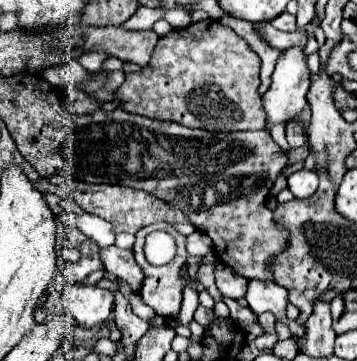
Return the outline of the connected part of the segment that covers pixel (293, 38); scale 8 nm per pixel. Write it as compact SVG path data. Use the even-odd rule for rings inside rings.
M316 16L316 20L306 28L306 32L280 32L280 30L276 30L270 22L262 22L262 24L258 24L256 26L256 30L260 32L260 36L268 42L268 46L272 46L272 48L290 48L290 46L294 46L294 44L306 44L306 40L308 40L308 36L314 32L314 28L316 28L316 22L318 22L318 16Z

